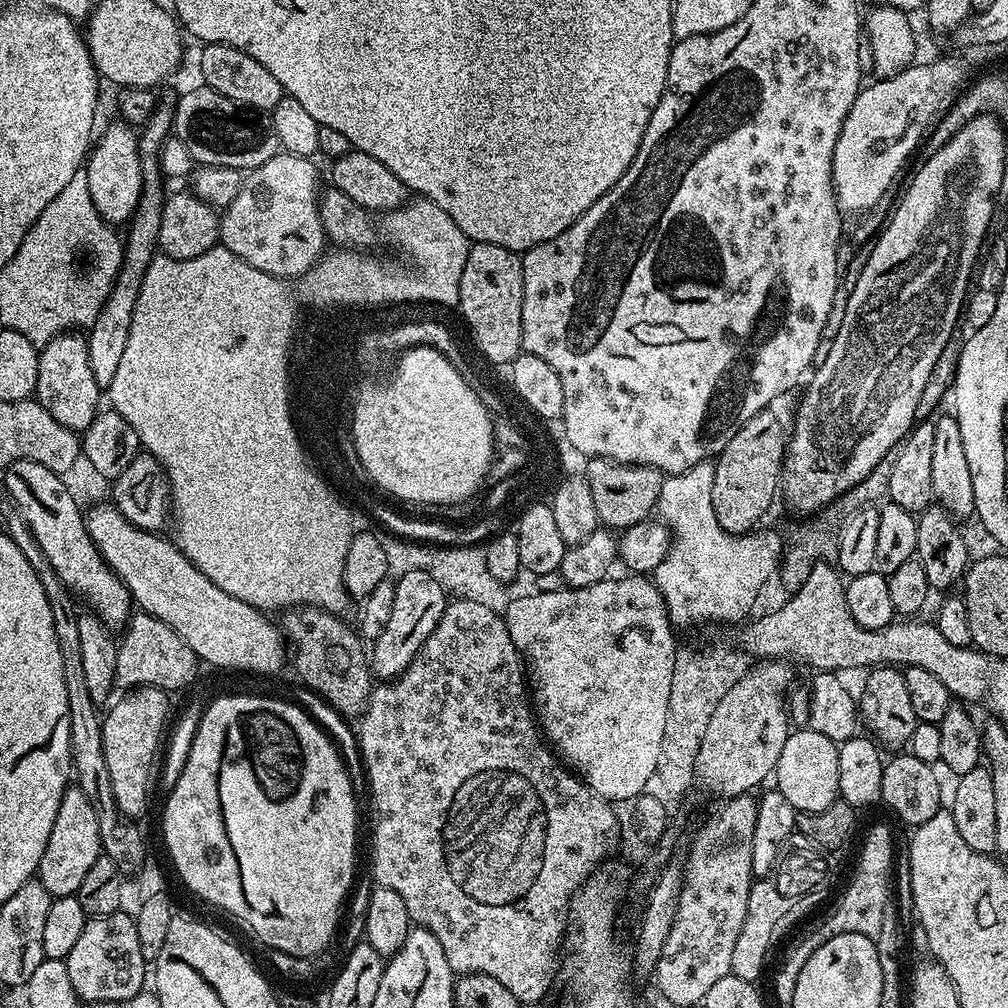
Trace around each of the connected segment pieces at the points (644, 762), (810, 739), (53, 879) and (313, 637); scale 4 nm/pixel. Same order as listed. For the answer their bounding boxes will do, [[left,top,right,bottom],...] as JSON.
[[503,574,678,802],[774,726,840,813],[38,786,102,898],[282,606,374,718]]

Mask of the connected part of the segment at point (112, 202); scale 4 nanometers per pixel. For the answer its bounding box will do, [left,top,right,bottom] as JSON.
[86,122,144,226]

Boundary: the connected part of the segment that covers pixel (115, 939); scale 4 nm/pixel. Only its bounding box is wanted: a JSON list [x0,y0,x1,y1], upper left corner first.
[67,911,146,1006]

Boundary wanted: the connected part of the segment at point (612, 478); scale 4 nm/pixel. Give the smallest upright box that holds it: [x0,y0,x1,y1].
[586,458,665,530]

